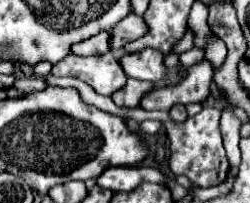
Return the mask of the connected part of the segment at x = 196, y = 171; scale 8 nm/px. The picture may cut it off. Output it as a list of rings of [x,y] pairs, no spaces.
[[[48,75],[46,77],[46,83],[48,85],[58,85],[58,87],[76,87],[80,91],[80,95],[84,97],[84,101],[96,105],[96,107],[102,107],[104,111],[110,111],[110,113],[116,113],[116,115],[122,115],[124,119],[132,119],[136,123],[142,123],[144,119],[158,119],[164,127],[166,127],[166,135],[168,135],[168,141],[170,141],[170,159],[168,159],[168,167],[174,175],[186,175],[196,187],[216,187],[220,185],[222,181],[226,181],[228,177],[228,159],[226,159],[226,151],[222,147],[222,135],[220,135],[220,111],[218,109],[202,109],[196,117],[188,117],[184,123],[176,123],[170,119],[170,115],[166,111],[146,111],[142,107],[136,107],[136,109],[120,109],[110,97],[104,97],[104,95],[98,95],[88,83],[80,81],[80,79],[74,79],[74,77],[54,77],[54,75]]]

